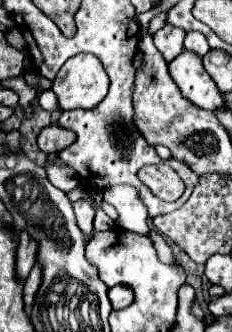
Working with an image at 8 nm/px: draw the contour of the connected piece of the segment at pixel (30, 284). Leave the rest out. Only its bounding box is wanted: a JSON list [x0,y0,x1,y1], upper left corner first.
[23,265,40,313]

